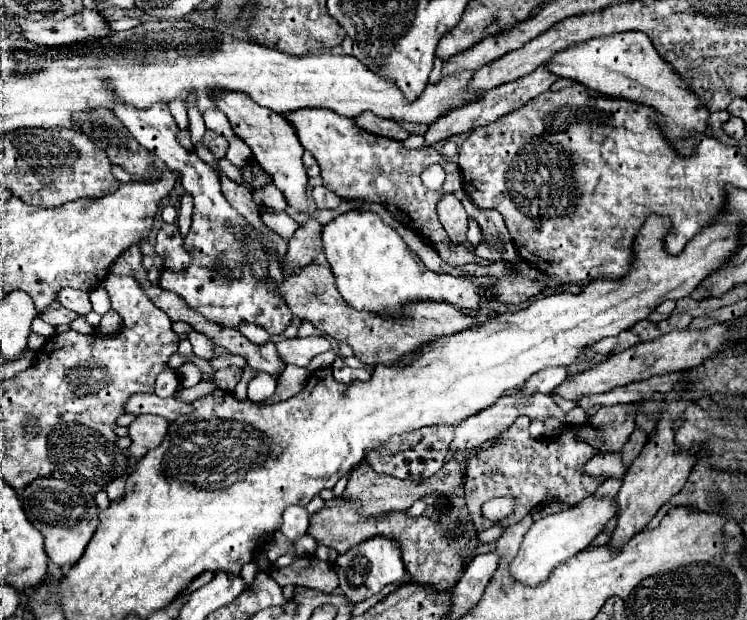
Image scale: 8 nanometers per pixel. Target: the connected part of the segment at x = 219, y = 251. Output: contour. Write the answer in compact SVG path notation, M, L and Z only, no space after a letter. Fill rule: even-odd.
M117 104L113 108L115 116L125 124L125 128L133 134L133 138L143 144L151 154L159 156L169 170L179 172L183 188L195 198L193 224L185 236L185 246L191 252L191 266L185 272L163 270L159 286L163 290L175 292L181 296L189 308L201 312L205 318L221 324L237 328L241 322L251 322L265 328L271 334L285 332L287 324L291 324L291 312L287 304L277 296L275 282L259 282L253 278L251 268L245 264L245 246L237 238L237 230L245 224L245 218L229 206L221 192L219 174L205 164L193 152L187 152L177 142L177 124L169 114L167 104L153 104L153 108L137 110L125 104Z

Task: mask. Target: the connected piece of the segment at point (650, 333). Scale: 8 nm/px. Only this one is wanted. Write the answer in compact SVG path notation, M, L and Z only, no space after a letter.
M641 320L641 322L637 322L631 330L633 330L637 336L641 336L641 340L655 340L655 338L661 336L661 330L659 330L657 324L651 322L651 320Z

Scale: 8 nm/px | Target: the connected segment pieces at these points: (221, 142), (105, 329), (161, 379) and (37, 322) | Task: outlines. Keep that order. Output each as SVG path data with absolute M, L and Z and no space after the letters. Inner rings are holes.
M207 130L207 132L205 132L205 136L203 136L203 144L205 144L211 152L215 152L217 158L223 158L225 152L227 152L227 148L229 148L227 140L225 140L223 136L215 134L213 130Z
M111 308L103 318L101 318L101 322L99 322L99 332L101 334L105 334L105 336L109 336L109 334L117 334L119 332L119 328L121 328L121 316Z
M165 368L165 370L157 376L155 394L157 394L159 398L169 398L169 396L173 396L173 392L175 392L177 388L179 388L179 380L177 380L175 370Z
M35 318L35 320L33 320L31 330L33 330L33 332L37 332L37 334L41 334L41 336L45 336L45 338L49 338L49 336L53 336L53 334L55 334L55 328L53 328L51 324L43 322L41 318Z

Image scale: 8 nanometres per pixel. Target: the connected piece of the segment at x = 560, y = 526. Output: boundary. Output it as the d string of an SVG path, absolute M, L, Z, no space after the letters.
M587 496L585 500L577 502L577 506L565 508L561 512L549 514L537 522L533 522L533 526L529 528L529 532L523 538L517 558L509 566L511 574L521 584L529 584L529 586L537 586L537 584L545 582L555 566L559 566L567 558L575 556L583 548L587 548L599 536L599 532L603 532L605 524L617 516L617 508L619 508L617 498Z

